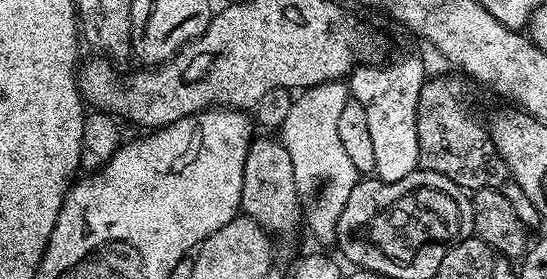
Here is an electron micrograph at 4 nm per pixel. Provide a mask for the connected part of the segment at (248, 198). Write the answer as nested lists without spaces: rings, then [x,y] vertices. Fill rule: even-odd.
[[[253,138],[246,153],[246,165],[242,173],[242,197],[240,210],[269,236],[292,235],[302,227],[302,197],[294,185],[294,165],[290,162],[290,153],[286,153],[279,138]]]

